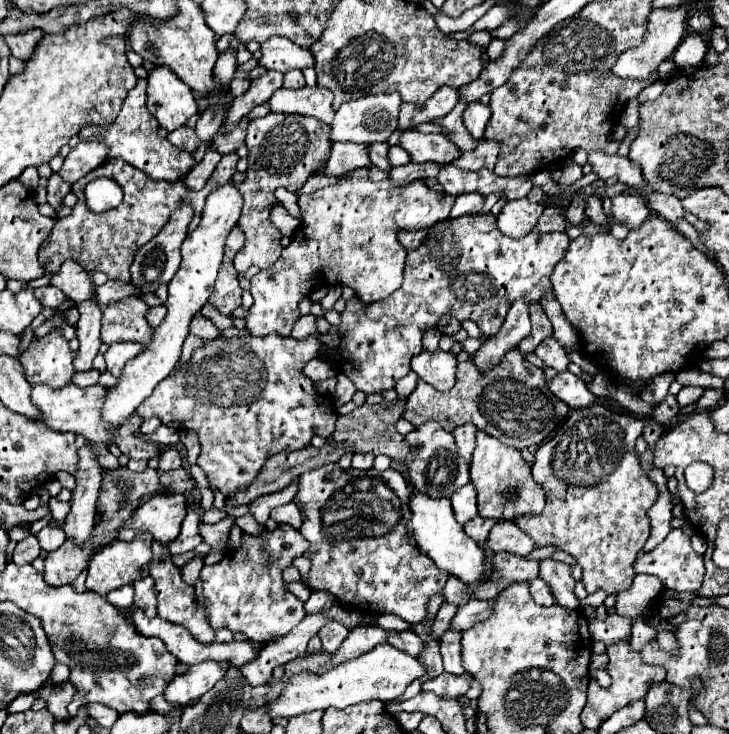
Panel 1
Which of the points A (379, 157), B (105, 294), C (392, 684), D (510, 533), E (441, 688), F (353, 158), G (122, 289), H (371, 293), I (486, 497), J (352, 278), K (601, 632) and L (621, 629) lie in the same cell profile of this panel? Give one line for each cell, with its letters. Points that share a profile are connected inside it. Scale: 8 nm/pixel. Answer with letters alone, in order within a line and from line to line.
A
B G
C
D
E
F
H J
I
K L

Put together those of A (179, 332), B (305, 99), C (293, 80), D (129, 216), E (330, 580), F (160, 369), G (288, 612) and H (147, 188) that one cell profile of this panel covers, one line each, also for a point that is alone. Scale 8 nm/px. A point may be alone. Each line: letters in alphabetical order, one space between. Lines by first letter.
A F
B
C
D H
E
G

